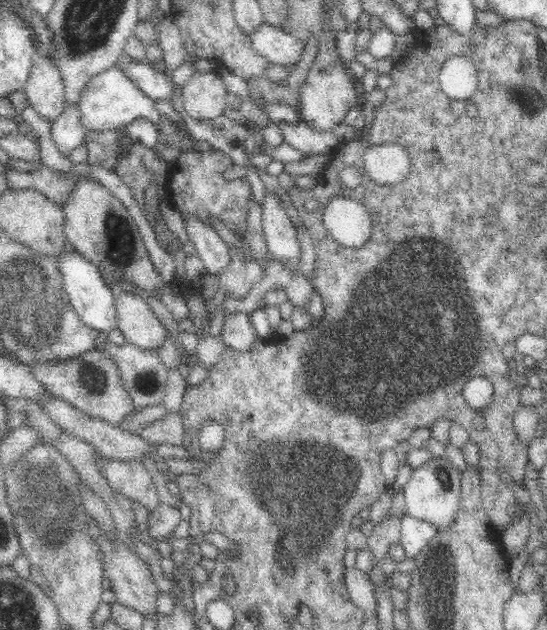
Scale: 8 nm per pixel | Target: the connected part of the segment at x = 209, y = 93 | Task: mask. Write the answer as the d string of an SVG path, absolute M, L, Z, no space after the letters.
M197 72L182 88L183 105L192 119L214 119L226 108L226 85L216 72Z

